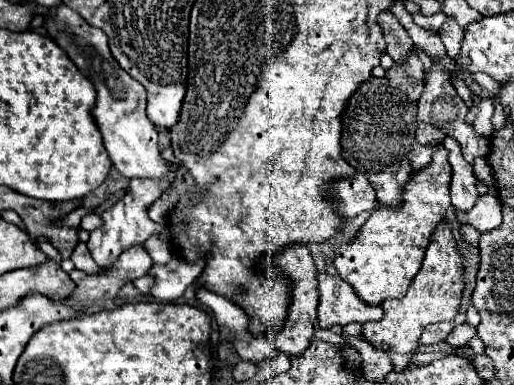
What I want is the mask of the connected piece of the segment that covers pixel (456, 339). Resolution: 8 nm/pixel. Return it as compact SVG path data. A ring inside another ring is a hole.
M463 323L463 325L453 327L453 331L451 331L451 335L447 335L445 343L449 343L451 347L463 347L475 333L477 333L475 327L469 327L467 323Z

